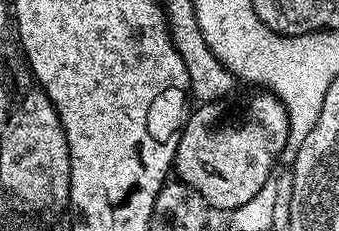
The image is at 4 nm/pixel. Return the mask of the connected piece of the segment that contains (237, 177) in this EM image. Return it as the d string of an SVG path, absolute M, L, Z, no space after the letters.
M259 90L250 94L254 95L248 96L243 101L242 107L233 107L230 101L195 106L186 120L174 154L173 170L176 175L178 171L177 178L192 189L196 189L196 193L204 197L206 206L215 212L232 212L247 204L256 193L259 193L264 183L272 178L273 171L270 170L274 167L274 159L276 163L276 152L281 153L288 141L290 122L281 101L269 91Z

